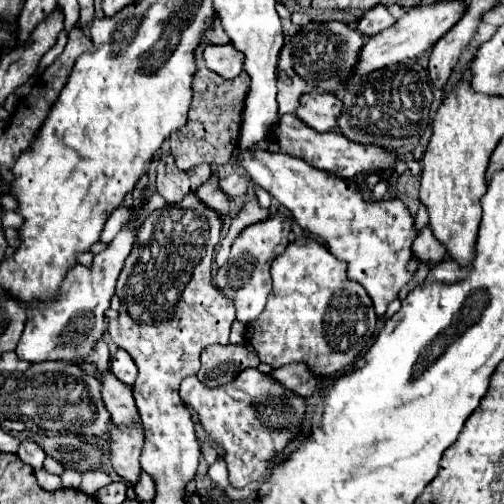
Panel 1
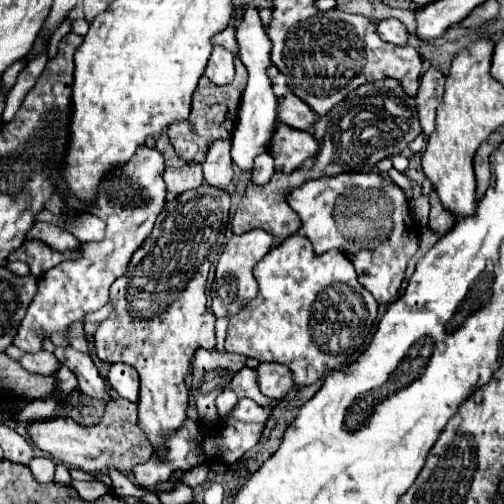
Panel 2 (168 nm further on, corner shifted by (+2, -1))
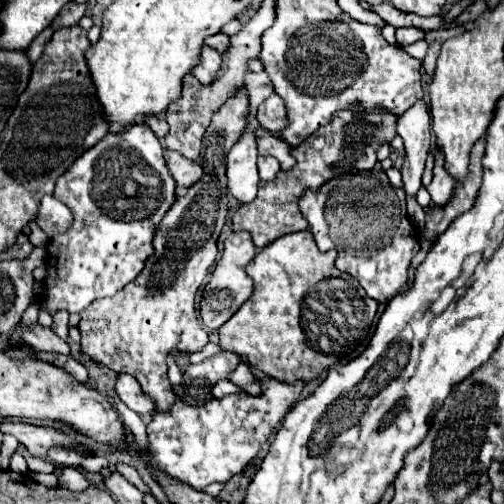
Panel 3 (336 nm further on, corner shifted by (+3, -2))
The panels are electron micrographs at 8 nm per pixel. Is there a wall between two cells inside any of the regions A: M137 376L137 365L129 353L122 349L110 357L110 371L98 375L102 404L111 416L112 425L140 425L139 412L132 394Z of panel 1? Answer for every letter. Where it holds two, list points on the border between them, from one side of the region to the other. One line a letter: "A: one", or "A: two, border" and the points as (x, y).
A: two, border (109, 371), (120, 381), (131, 387)

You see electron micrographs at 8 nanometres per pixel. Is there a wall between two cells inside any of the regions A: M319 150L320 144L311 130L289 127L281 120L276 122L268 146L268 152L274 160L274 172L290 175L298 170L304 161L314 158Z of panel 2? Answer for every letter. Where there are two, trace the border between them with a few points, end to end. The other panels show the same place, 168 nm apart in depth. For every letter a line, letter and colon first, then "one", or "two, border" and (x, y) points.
A: one

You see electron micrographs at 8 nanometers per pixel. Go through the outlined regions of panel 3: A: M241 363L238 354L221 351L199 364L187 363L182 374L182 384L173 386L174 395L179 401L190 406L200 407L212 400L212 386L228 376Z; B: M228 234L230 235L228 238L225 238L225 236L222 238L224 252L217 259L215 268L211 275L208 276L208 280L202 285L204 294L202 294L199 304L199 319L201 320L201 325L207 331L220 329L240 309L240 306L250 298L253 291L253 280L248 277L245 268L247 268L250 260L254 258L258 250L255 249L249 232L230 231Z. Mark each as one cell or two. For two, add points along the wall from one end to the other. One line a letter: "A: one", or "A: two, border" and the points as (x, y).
A: one
B: one

